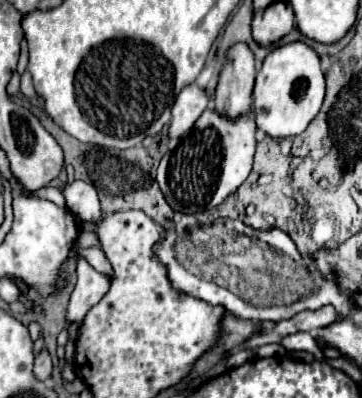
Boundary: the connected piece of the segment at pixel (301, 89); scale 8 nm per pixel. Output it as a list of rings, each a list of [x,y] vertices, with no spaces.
[[[303,42],[275,48],[263,62],[255,80],[253,114],[255,124],[271,138],[289,138],[305,132],[307,124],[317,116],[325,96],[325,78],[319,56]]]

